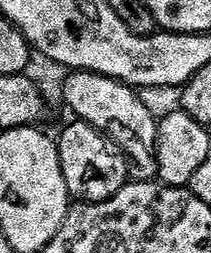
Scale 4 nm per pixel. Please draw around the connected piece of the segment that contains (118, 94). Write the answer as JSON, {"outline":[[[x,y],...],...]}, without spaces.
{"outline":[[[78,69],[68,74],[65,86],[61,89],[61,97],[72,116],[85,121],[104,133],[109,140],[117,144],[118,149],[131,162],[129,175],[133,181],[151,181],[157,175],[157,126],[158,118],[153,118],[149,105],[142,94],[132,85],[111,79],[107,75],[99,75],[91,71]]]}

